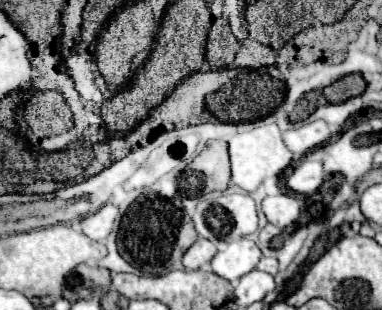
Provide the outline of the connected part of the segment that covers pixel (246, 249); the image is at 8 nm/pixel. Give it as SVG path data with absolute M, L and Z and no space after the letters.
M238 238L234 242L228 242L210 262L210 268L220 278L226 278L228 282L236 282L244 274L256 268L262 252L250 238Z

